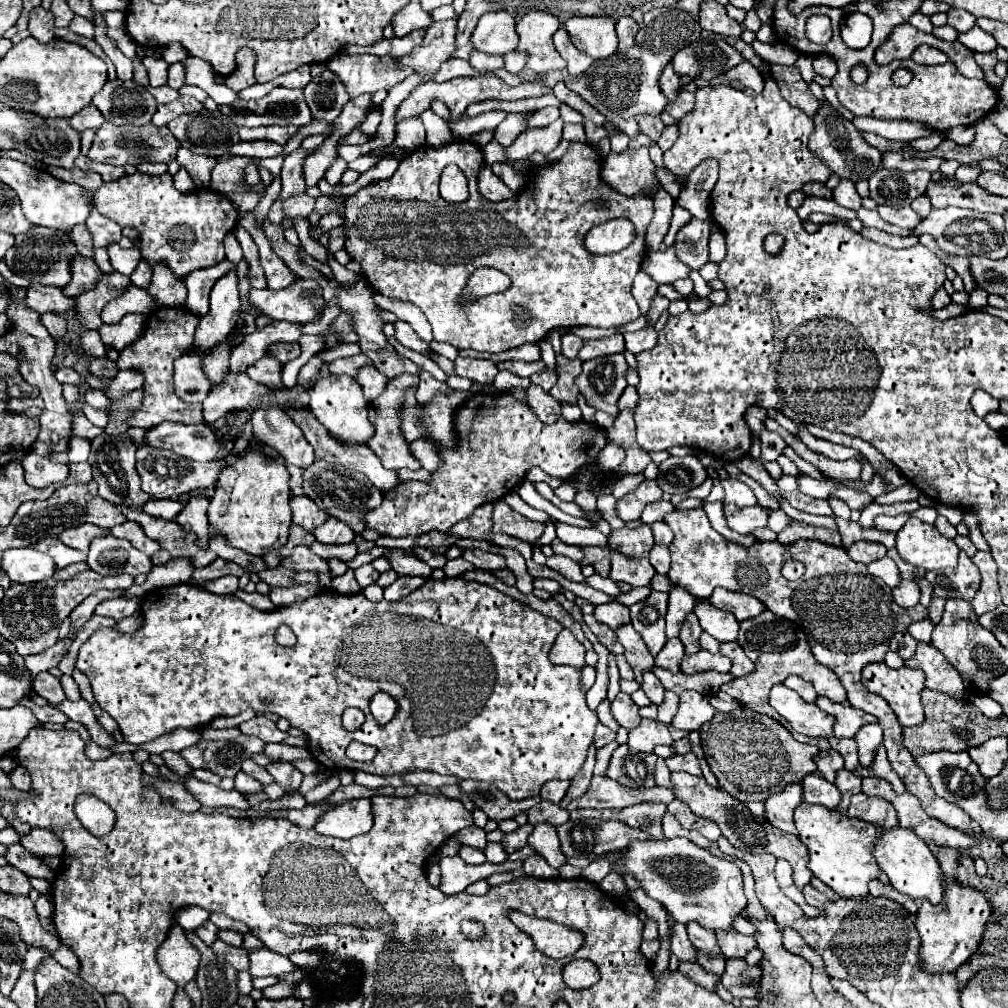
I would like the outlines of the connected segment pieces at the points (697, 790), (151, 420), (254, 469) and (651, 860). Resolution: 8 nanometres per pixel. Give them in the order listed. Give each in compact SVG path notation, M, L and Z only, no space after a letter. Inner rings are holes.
M680 771L680 773L672 773L672 781L674 781L674 795L678 799L682 799L692 809L692 813L696 813L698 817L714 819L718 823L718 827L722 829L722 835L728 837L728 841L736 849L746 849L750 853L772 853L776 857L782 857L792 865L794 883L796 883L798 889L804 889L810 883L810 879L812 879L812 873L808 869L810 853L806 851L806 845L798 837L780 833L778 829L770 827L770 823L762 821L760 817L754 817L744 803L740 803L734 797L726 795L726 791L710 787L704 777L694 777L690 773Z
M162 307L153 311L147 318L146 329L142 337L138 337L132 345L124 347L120 359L116 361L118 369L134 369L144 375L144 401L142 405L130 413L126 421L130 427L146 427L152 429L162 421L172 423L202 423L202 407L200 403L184 403L174 393L174 361L182 355L196 353L194 351L194 331L200 323L200 317L190 313L187 309ZM180 323L180 325L178 325Z
M248 451L240 461L222 471L216 493L210 499L208 523L212 529L226 537L230 547L236 547L248 555L264 557L288 541L288 529L292 523L290 511L290 487L288 471L282 461L266 461L260 451Z
M684 837L664 841L634 841L626 857L618 861L616 871L632 873L650 897L660 901L676 921L696 921L704 929L730 929L736 915L746 909L742 871L734 861L716 857Z

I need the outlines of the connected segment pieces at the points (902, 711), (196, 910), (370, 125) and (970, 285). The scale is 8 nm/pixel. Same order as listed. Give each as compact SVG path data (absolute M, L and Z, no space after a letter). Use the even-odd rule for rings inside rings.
M868 663L862 669L862 685L888 701L902 727L914 727L924 721L920 703L924 671L910 667L890 669L884 663Z
M184 907L182 911L176 913L176 923L182 925L182 929L186 931L194 931L196 927L200 927L204 921L208 921L210 913L206 913L200 907ZM182 913L182 915L180 915Z
M380 109L378 111L374 111L374 113L370 113L366 119L364 119L364 123L362 123L362 133L364 135L374 135L376 133L376 127L378 127L378 123L380 123Z
M944 253L944 263L946 263L946 265L950 265L950 267L954 267L954 269L956 269L956 273L964 279L964 285L966 285L966 293L968 293L968 295L978 287L978 285L976 285L976 281L974 281L974 277L972 277L970 261L968 261L968 259Z

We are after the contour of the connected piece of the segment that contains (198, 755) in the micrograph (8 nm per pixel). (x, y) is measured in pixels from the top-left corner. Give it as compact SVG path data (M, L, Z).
M240 735L232 741L206 741L200 739L196 745L182 751L182 757L192 769L210 769L216 775L236 777L244 757L252 757L264 751L264 743L258 737Z

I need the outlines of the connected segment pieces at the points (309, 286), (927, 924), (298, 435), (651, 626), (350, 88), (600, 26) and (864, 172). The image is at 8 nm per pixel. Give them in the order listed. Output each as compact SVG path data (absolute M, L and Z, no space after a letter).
M296 279L290 287L280 291L272 289L254 289L250 295L254 307L260 315L268 315L274 321L292 321L308 323L322 315L326 301L322 287L312 279Z
M956 881L946 883L946 899L942 901L942 907L922 901L916 913L916 929L920 933L920 967L928 973L954 973L978 951L990 913L990 903L980 891L958 885Z
M276 405L258 407L252 413L250 423L252 435L274 449L286 463L306 469L316 461L310 443L302 435L302 429L286 415L284 409Z
M652 589L644 601L634 603L630 607L632 625L648 645L652 655L656 655L666 643L666 635L664 635L666 605L668 605L668 593L660 593Z
M338 53L330 63L326 63L330 71L334 71L344 87L350 99L362 95L362 93L376 93L378 89L390 89L404 81L414 71L406 67L398 67L396 59L390 55L386 57L374 57L374 55L346 55Z
M572 17L564 23L574 47L592 59L606 59L616 53L618 37L610 17Z
M828 101L820 103L818 111L812 115L814 121L814 133L808 139L808 147L814 155L818 155L818 159L822 159L822 163L826 163L834 173L838 173L840 177L846 177L850 181L858 181L858 179L868 179L882 161L882 153L874 151L874 147L870 147L860 131L852 125L852 121L848 121L838 109L834 109Z

